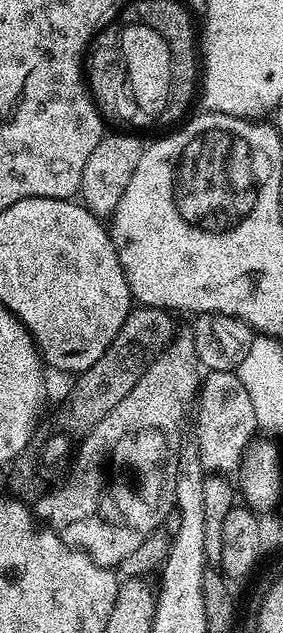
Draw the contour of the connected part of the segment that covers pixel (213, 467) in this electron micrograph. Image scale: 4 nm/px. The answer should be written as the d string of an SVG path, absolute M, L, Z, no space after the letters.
M209 372L203 378L198 390L198 409L199 405L200 441L198 440L198 448L204 468L212 475L231 475L230 473L234 472L236 468L239 470L245 464L246 454L249 452L248 444L251 443L252 436L258 433L258 426L254 419L254 407L250 403L250 394L247 393L246 387L242 387L242 379L237 377L235 372Z

